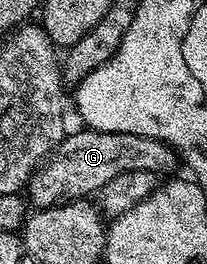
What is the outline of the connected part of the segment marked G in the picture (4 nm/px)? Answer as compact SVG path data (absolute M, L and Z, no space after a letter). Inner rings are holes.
M83 130L65 135L58 154L53 155L39 170L32 173L26 189L26 200L33 209L52 208L70 200L83 200L99 193L106 182L118 178L118 174L130 174L130 170L155 172L157 177L168 178L182 161L176 149L158 138L146 138L142 134L121 132L93 132Z

